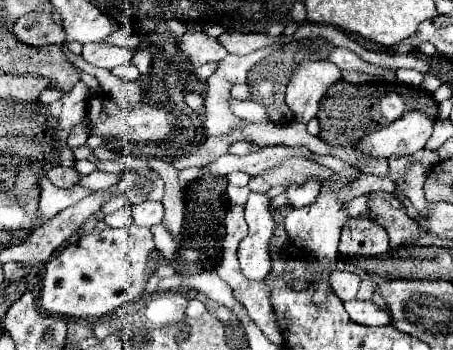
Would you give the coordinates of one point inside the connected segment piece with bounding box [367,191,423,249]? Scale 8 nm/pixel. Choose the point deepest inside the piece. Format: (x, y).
(388, 210)

